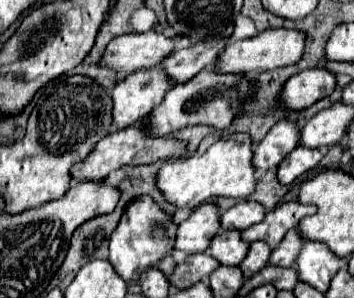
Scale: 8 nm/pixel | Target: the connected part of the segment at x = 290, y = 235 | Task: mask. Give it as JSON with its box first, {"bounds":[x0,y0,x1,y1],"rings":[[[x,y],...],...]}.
{"bounds":[269,230,303,268],"rings":[[[291,230],[285,234],[285,238],[281,240],[281,244],[271,252],[269,256],[269,264],[273,266],[283,266],[283,268],[289,268],[293,266],[299,250],[303,246],[303,240],[299,238],[297,230]]]}

